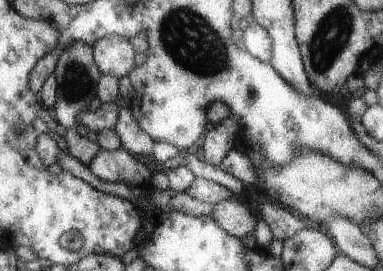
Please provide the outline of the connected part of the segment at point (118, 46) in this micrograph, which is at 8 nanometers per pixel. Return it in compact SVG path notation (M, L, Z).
M111 34L101 37L91 47L93 67L100 75L111 75L117 80L129 76L134 69L134 54L128 39Z

